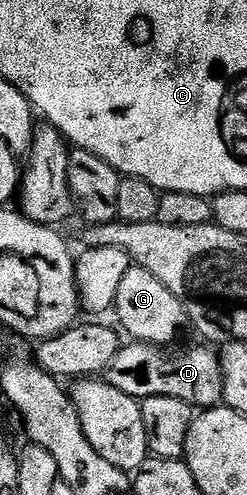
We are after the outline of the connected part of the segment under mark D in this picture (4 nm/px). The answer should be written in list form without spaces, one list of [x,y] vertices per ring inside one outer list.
[[[127,342],[107,368],[105,379],[117,390],[136,398],[168,396],[199,410],[216,407],[223,398],[220,357],[207,348],[179,348],[162,344]]]

